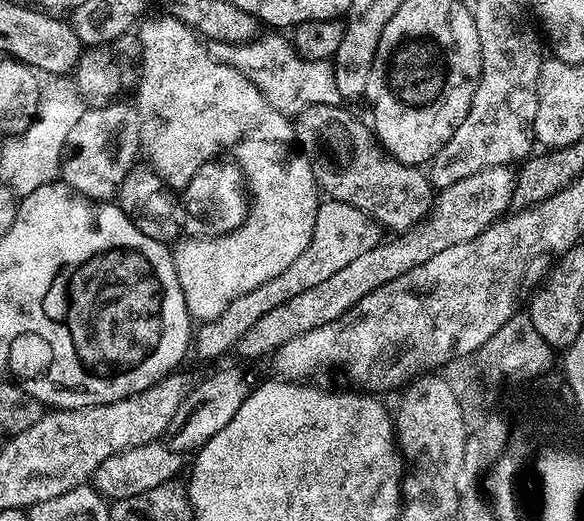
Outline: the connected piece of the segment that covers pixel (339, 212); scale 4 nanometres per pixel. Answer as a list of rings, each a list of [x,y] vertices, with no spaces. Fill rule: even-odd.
[[[331,199],[325,200],[323,204],[324,217],[316,217],[312,242],[306,247],[306,251],[302,251],[302,255],[298,255],[298,259],[294,259],[294,263],[285,273],[270,279],[265,285],[258,286],[254,291],[234,299],[234,303],[230,303],[230,307],[226,307],[228,325],[224,325],[224,321],[216,317],[212,321],[203,322],[197,333],[195,330],[194,353],[197,353],[202,360],[212,361],[227,349],[235,350],[237,342],[247,329],[271,308],[278,307],[279,304],[285,303],[295,295],[298,286],[300,289],[314,287],[316,283],[330,278],[332,272],[338,271],[339,268],[357,259],[358,255],[362,255],[364,245],[356,245],[356,241],[360,241],[360,229],[356,229],[356,225],[352,225],[352,229],[348,229],[348,217],[356,217],[355,207],[350,203],[335,202]],[[332,241],[340,241],[340,245],[332,245]]]

